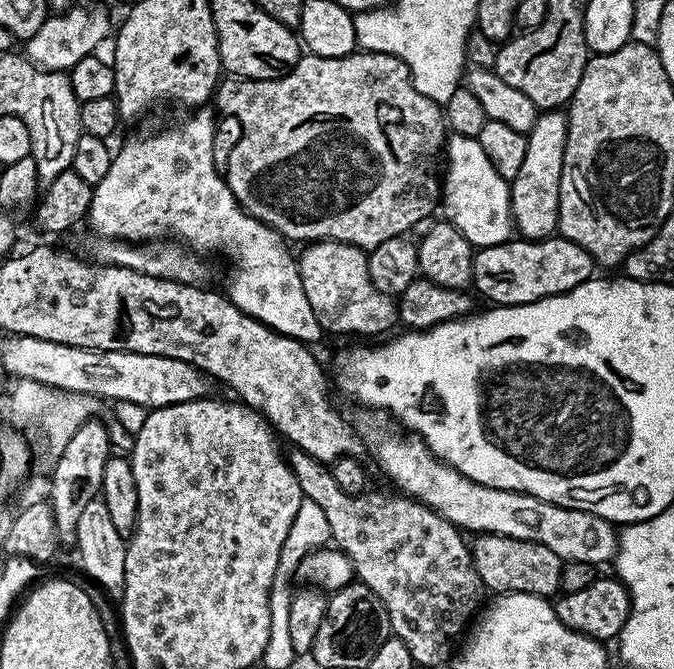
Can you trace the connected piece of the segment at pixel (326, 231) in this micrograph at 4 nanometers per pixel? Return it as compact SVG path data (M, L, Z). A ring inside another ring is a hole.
M357 50L342 58L322 58L311 54L301 55L300 61L286 73L273 80L221 79L215 93L214 104L220 107L219 115L233 116L240 123L240 137L228 152L226 179L234 198L251 216L270 226L289 242L304 240L341 240L355 248L371 250L395 236L411 233L417 221L437 211L442 200L442 180L436 176L436 163L441 163L446 148L446 112L441 105L426 98L412 83L408 67L397 56L381 52Z

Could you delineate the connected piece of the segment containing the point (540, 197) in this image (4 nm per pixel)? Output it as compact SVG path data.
M560 110L539 113L534 126L527 134L526 158L518 174L510 182L512 194L512 222L515 231L526 240L543 240L557 231L558 202L562 182L564 147L568 137L568 117Z

